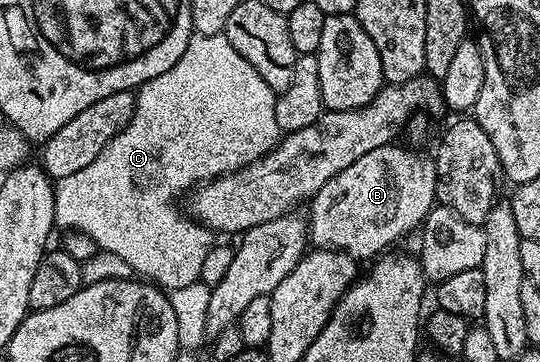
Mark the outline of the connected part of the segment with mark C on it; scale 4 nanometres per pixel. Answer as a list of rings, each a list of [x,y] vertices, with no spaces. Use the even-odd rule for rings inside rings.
[[[193,34],[191,41],[186,45],[186,53],[182,53],[182,57],[178,57],[178,65],[174,65],[174,69],[166,69],[166,73],[162,73],[162,77],[154,77],[138,88],[134,117],[130,117],[126,129],[122,129],[122,133],[114,136],[110,145],[106,145],[106,149],[102,149],[102,153],[98,153],[98,157],[94,157],[94,161],[90,161],[90,165],[86,165],[86,169],[78,169],[78,173],[73,173],[70,177],[59,180],[55,184],[55,226],[60,229],[65,227],[63,230],[68,233],[74,231],[86,233],[86,237],[96,242],[99,250],[118,253],[118,257],[124,258],[130,264],[132,272],[137,276],[147,277],[165,292],[171,293],[174,290],[185,288],[186,285],[199,283],[202,261],[206,261],[206,253],[210,253],[210,249],[214,245],[214,235],[207,227],[200,226],[195,219],[185,214],[181,208],[180,212],[172,202],[180,194],[183,196],[185,193],[191,192],[197,185],[207,183],[210,179],[216,179],[219,175],[226,175],[229,171],[236,171],[239,167],[254,162],[255,159],[261,159],[266,153],[270,153],[276,148],[282,138],[282,132],[275,116],[277,96],[277,92],[272,91],[270,85],[266,85],[266,81],[262,81],[262,77],[258,77],[258,69],[254,69],[254,65],[250,65],[250,61],[246,61],[246,57],[242,57],[242,53],[238,53],[238,49],[234,49],[234,45],[230,45],[230,41],[224,34]]]

